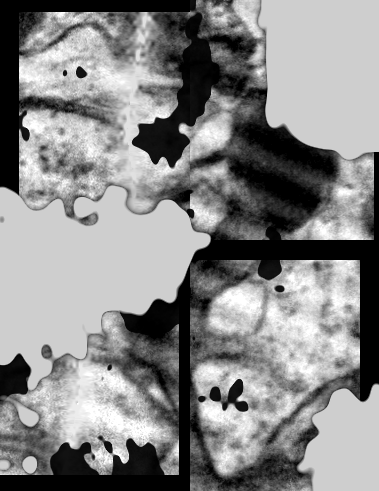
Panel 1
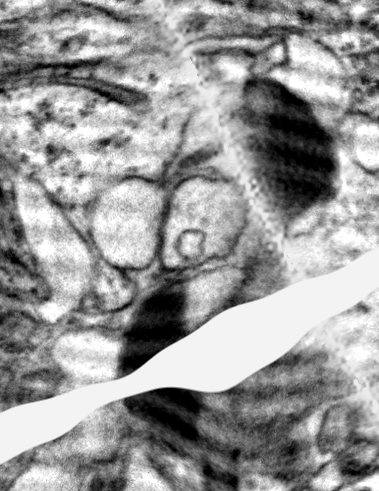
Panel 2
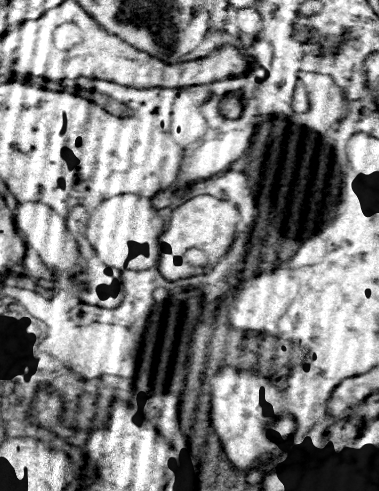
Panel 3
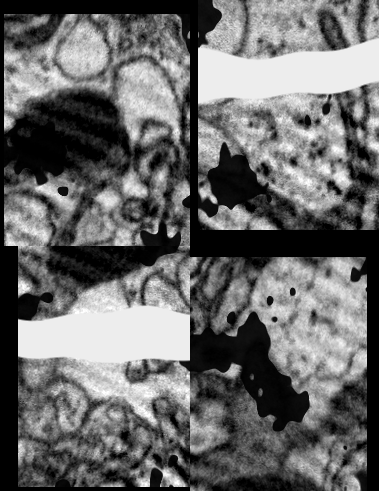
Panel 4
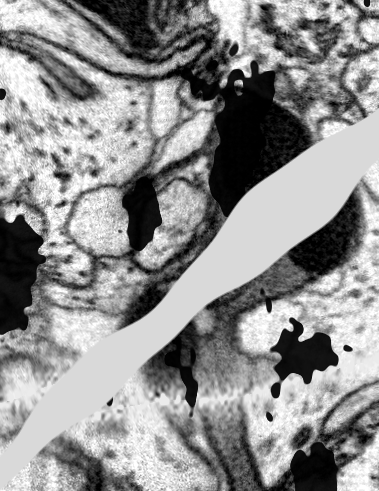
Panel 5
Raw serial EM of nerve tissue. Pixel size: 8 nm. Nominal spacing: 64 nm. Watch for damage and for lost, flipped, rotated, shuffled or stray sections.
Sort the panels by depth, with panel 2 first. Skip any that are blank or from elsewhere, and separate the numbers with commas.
2, 4, 3, 5, 1

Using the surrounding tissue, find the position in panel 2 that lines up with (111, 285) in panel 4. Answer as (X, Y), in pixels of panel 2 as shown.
(121, 343)

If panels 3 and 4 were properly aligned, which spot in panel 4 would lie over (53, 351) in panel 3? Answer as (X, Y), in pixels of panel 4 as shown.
(99, 395)

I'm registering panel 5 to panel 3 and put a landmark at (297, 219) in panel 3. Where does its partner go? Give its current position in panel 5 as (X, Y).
(316, 248)

